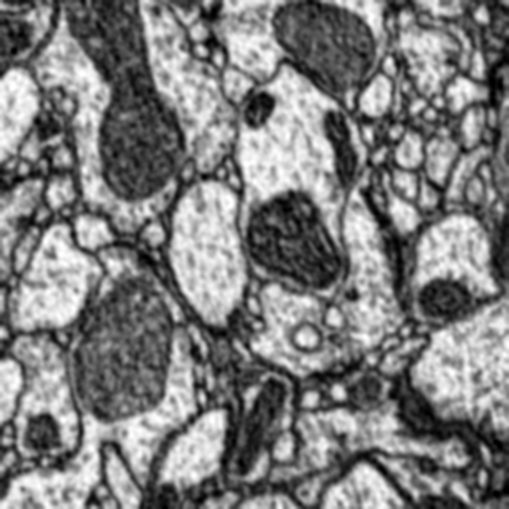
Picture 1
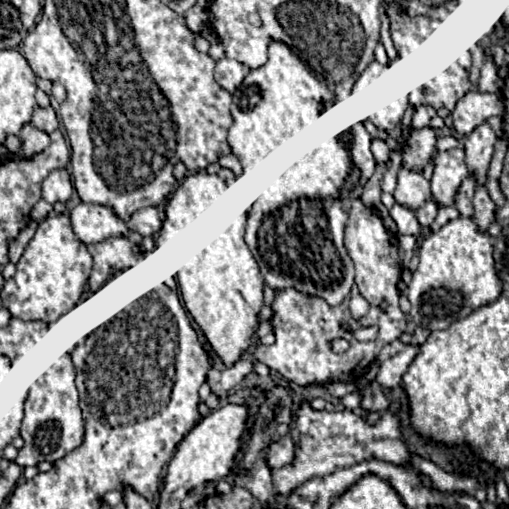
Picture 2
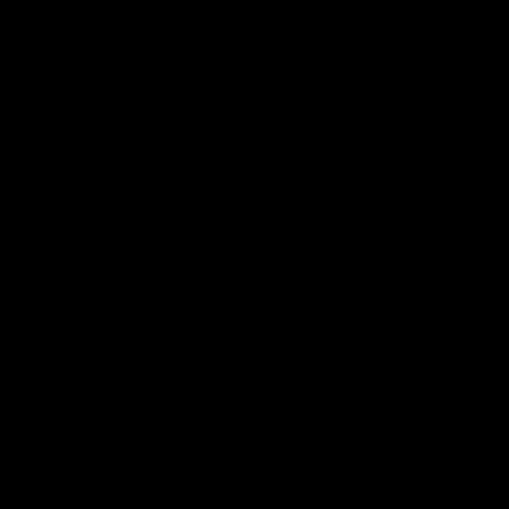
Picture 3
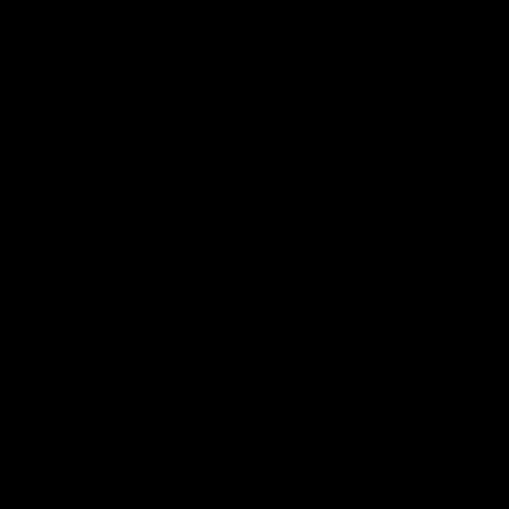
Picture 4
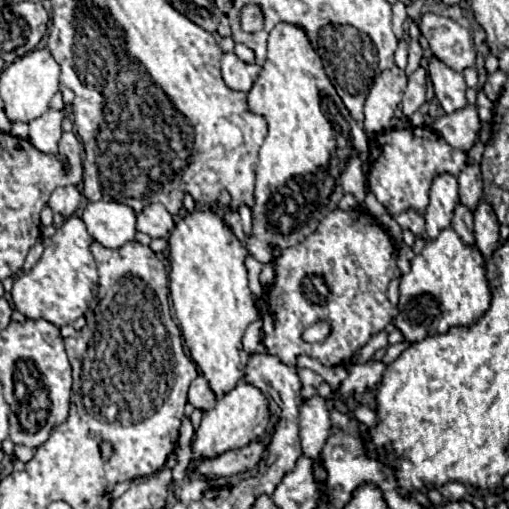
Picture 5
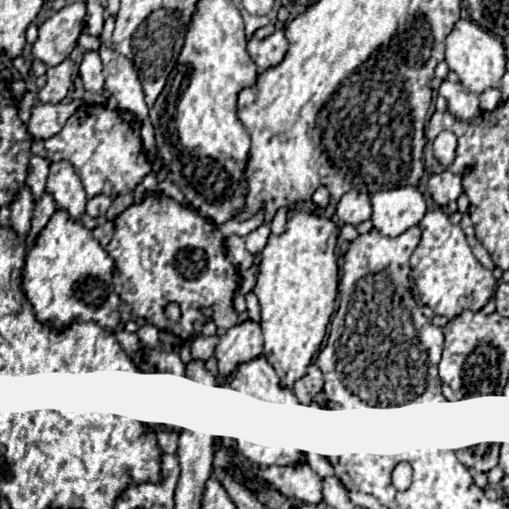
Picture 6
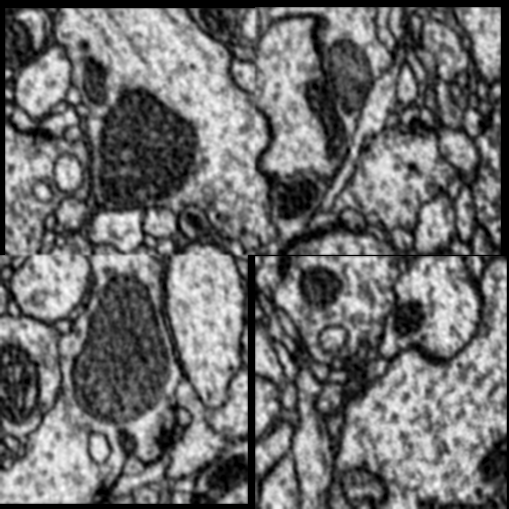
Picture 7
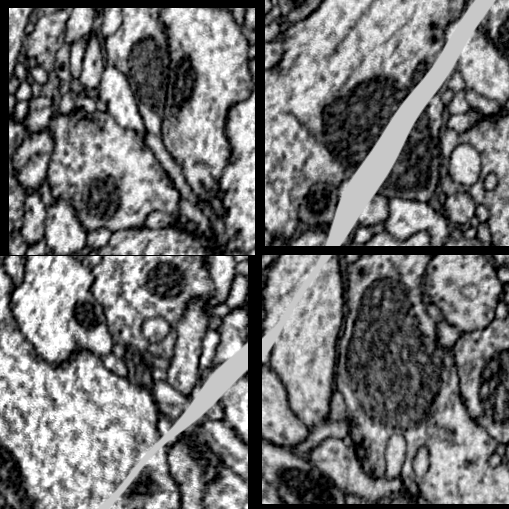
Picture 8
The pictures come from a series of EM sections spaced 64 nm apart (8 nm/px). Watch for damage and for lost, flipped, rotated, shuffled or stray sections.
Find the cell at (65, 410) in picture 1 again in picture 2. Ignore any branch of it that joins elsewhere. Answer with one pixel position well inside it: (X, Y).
(53, 426)

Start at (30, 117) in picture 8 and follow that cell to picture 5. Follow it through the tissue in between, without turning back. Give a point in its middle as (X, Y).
(451, 88)

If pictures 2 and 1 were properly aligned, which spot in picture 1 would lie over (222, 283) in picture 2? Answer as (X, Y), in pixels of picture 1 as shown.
(212, 271)

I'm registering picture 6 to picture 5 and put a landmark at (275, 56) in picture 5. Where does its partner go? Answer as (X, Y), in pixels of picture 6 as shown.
(234, 34)

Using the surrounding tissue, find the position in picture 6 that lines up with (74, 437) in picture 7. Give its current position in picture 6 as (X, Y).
(426, 468)

